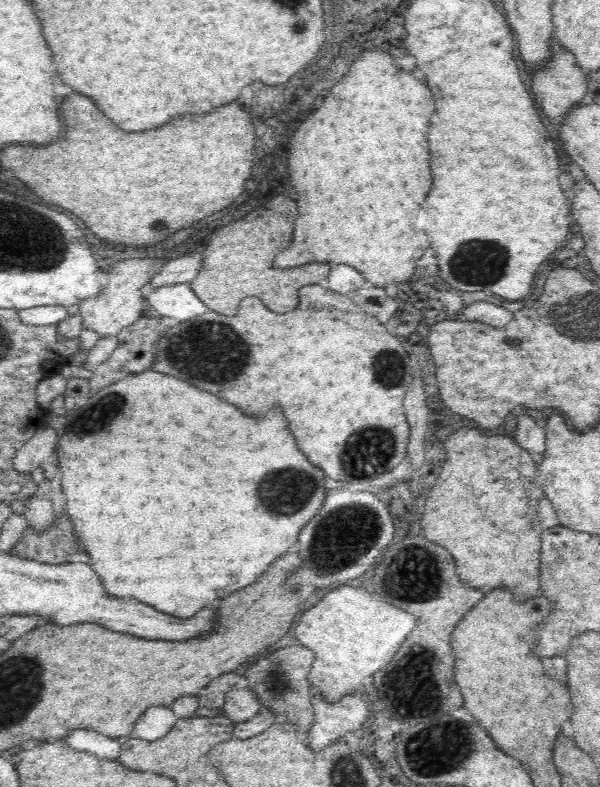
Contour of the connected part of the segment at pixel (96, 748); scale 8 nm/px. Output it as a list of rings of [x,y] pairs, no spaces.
[[[84,728],[70,730],[64,740],[74,750],[90,752],[94,756],[108,758],[108,760],[118,761],[120,750],[122,750],[121,741],[115,738],[108,738],[108,736],[102,736],[100,732],[94,732],[94,730],[84,730]]]

